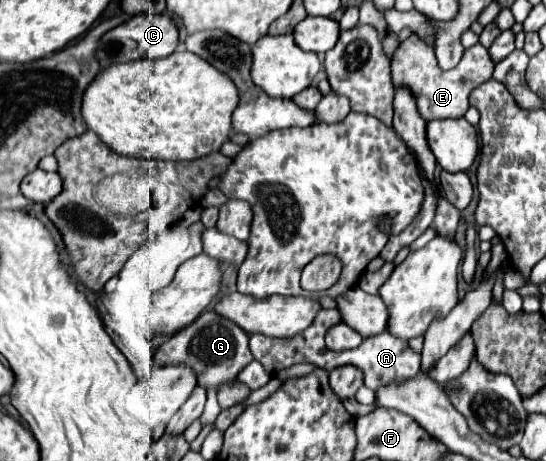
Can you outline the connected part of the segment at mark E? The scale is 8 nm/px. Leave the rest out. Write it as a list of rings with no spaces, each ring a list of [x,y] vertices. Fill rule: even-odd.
[[[409,36],[405,42],[399,44],[391,58],[391,78],[393,86],[405,86],[411,90],[413,98],[417,100],[417,110],[423,116],[423,120],[431,122],[437,118],[461,118],[469,108],[469,94],[473,88],[477,88],[481,82],[489,80],[493,74],[493,62],[487,54],[487,48],[481,44],[475,44],[473,48],[467,48],[461,62],[453,68],[443,72],[437,66],[435,52],[425,46],[417,36]]]

